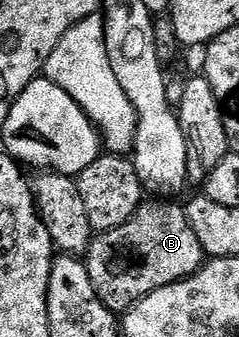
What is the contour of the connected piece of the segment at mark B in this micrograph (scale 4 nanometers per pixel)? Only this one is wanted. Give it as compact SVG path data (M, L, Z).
M145 200L119 228L98 233L89 244L83 261L103 304L121 316L139 300L167 284L175 284L199 272L207 256L185 215L184 205L173 200Z

